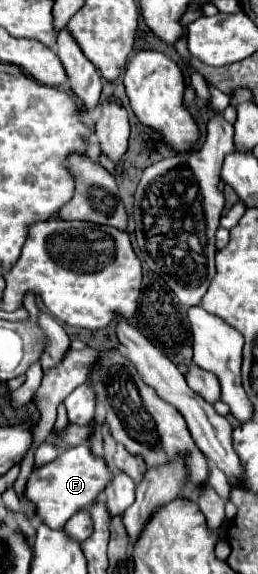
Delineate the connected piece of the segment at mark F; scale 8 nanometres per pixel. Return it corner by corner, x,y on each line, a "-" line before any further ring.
81,443
77,447
71,447
63,451
55,461
47,465
39,465
31,471
23,497
35,505
35,515
51,529
63,529
65,521
85,509
87,505
95,503
105,485
109,483
109,469
101,457
95,457
87,443

